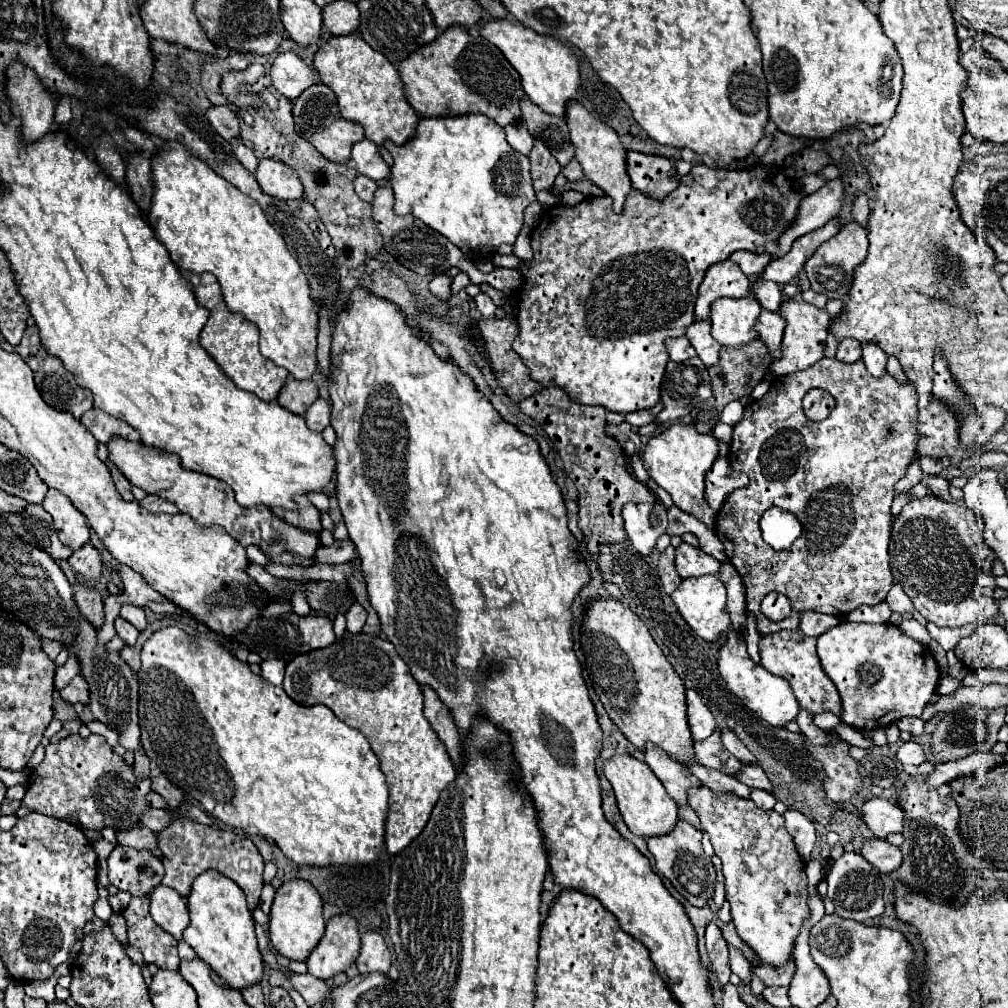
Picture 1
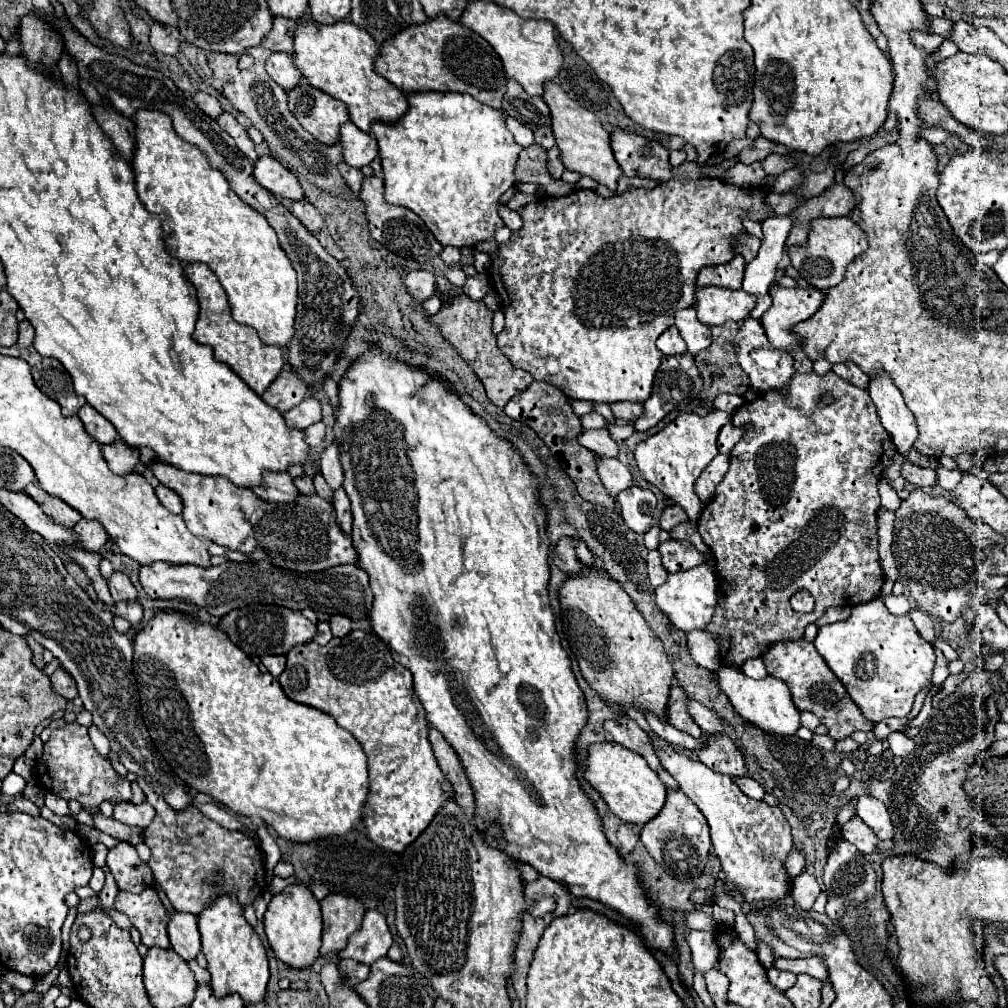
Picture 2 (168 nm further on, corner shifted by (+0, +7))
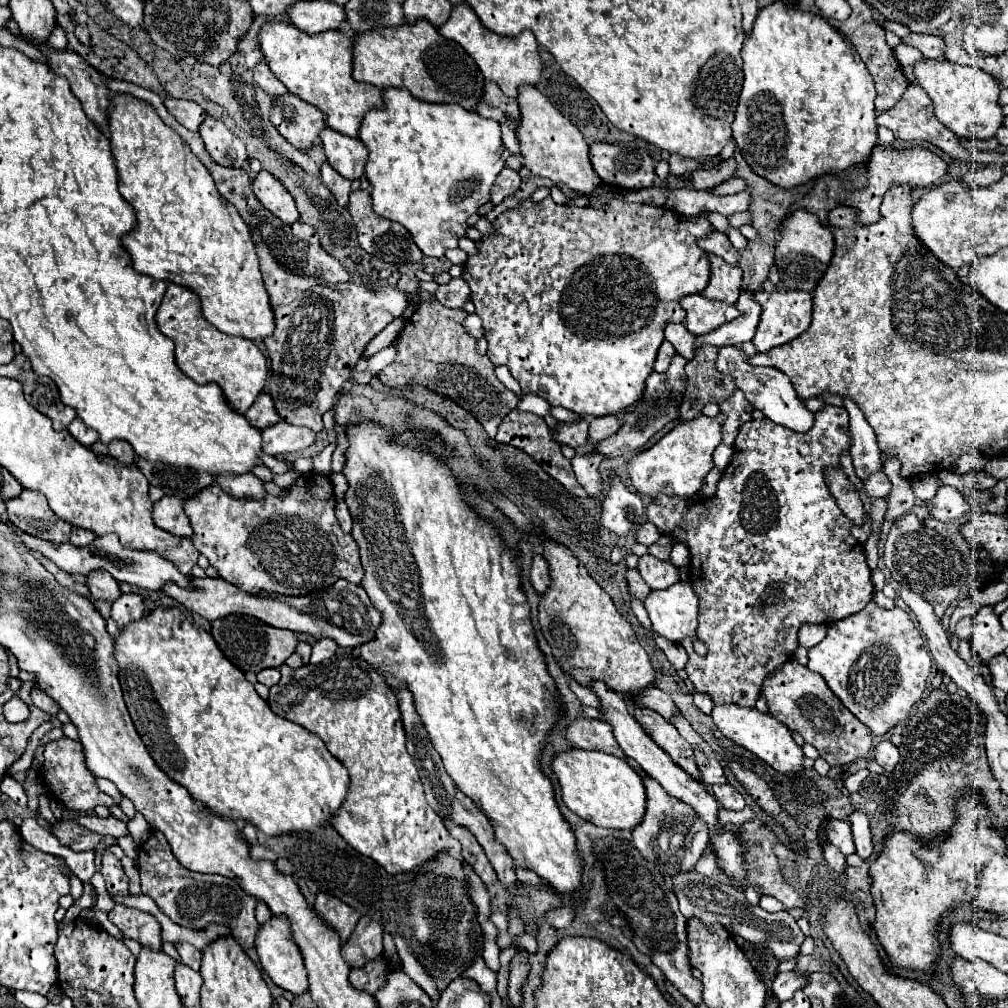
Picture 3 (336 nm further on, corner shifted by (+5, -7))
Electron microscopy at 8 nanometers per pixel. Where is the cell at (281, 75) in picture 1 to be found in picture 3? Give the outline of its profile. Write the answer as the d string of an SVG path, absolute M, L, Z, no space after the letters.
M259 62L253 70L253 78L255 82L271 96L271 98L279 98L283 94L287 94L287 88L275 78L275 74L269 70L269 66L265 62Z

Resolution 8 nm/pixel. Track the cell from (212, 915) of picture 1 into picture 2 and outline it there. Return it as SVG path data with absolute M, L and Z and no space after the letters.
M222 896L198 916L198 928L202 934L202 952L208 960L208 972L212 974L212 992L216 998L228 994L240 994L244 1004L258 1004L264 1000L266 984L270 978L266 950L254 932L254 928L244 920L242 908L232 896Z

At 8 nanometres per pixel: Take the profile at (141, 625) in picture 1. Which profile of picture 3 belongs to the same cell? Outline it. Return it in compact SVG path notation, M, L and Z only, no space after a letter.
M91 572L87 578L89 578L87 586L91 590L93 600L107 600L113 604L123 594L119 588L119 582L111 578L111 574L107 572Z

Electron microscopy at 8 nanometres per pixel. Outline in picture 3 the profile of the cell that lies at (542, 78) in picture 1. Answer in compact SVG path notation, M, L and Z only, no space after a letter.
M469 4L453 6L451 18L447 24L439 26L439 34L443 34L447 40L461 44L471 54L471 58L477 62L483 76L487 80L493 80L501 88L501 92L509 98L517 98L519 86L523 84L535 86L541 78L543 66L541 66L541 56L539 56L539 44L533 32L521 32L519 36L513 36L513 38L499 36L481 24L479 16L471 10Z

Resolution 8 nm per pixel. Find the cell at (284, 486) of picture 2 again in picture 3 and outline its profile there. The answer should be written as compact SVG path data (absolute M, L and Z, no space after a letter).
M239 474L239 476L219 476L217 484L223 488L223 492L227 492L233 498L265 498L267 490L265 484L255 476L255 474Z

